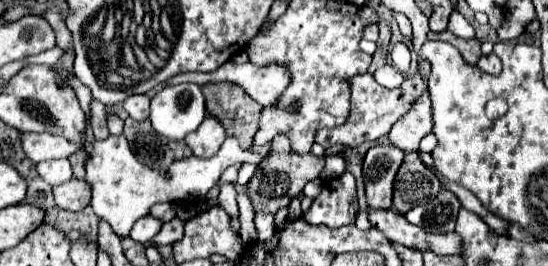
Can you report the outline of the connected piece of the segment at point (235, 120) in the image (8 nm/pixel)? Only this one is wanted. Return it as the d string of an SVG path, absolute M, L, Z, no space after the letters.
M207 83L203 85L203 95L207 111L223 123L227 135L237 137L241 147L251 147L263 107L233 83Z

